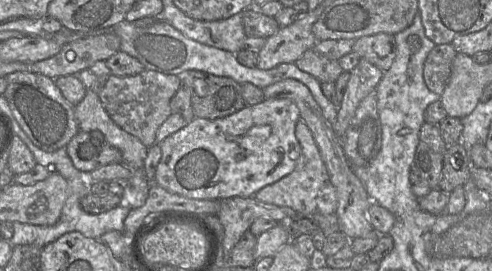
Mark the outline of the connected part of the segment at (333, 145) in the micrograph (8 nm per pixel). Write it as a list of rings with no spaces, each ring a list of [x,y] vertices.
[[[285,79],[265,87],[263,94],[265,99],[290,99],[297,105],[300,111],[300,120],[304,121],[311,131],[328,170],[331,183],[336,189],[337,209],[335,215],[338,218],[340,231],[349,240],[368,236],[374,230],[368,220],[368,208],[372,199],[368,195],[363,183],[354,174],[353,168],[345,156],[341,138],[338,137],[332,125],[324,117],[320,106],[315,101],[309,88],[297,80]]]

